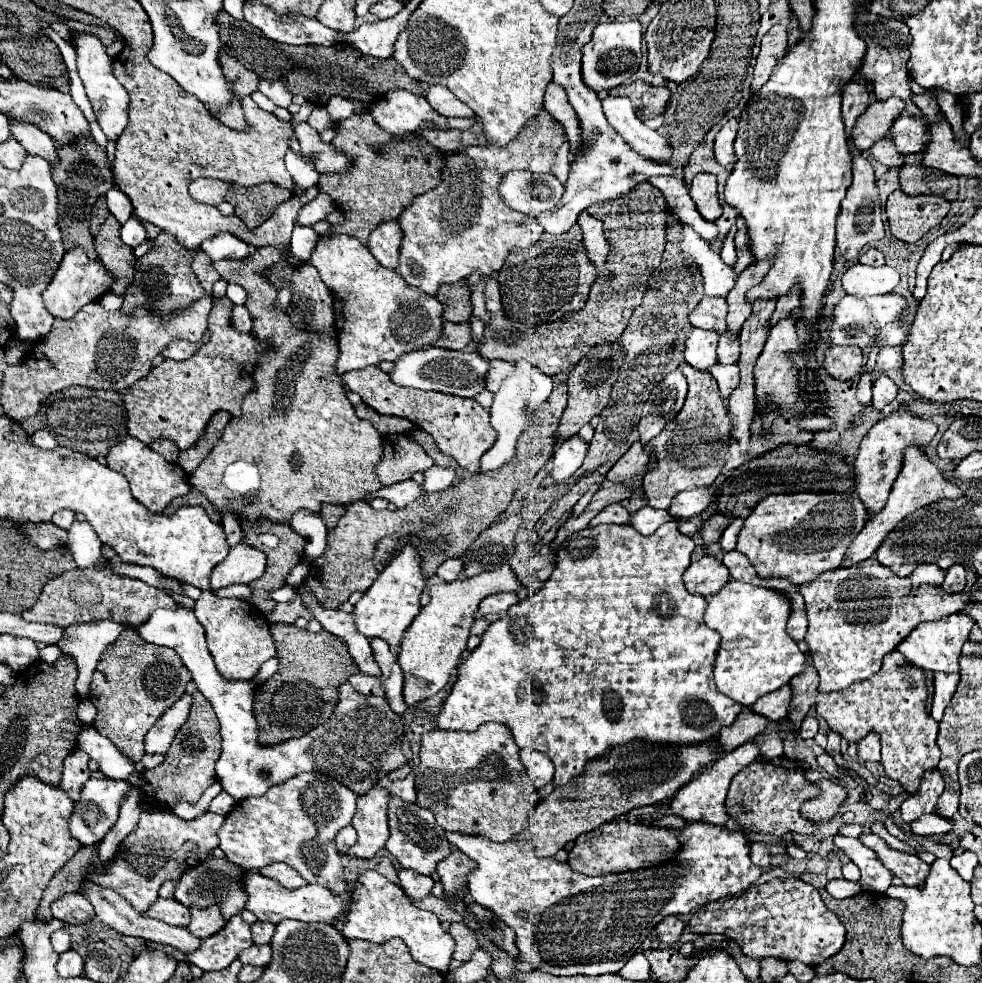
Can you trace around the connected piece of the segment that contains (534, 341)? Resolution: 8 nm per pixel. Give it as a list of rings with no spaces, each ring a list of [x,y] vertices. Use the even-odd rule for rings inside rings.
[[[641,182],[629,194],[615,200],[597,202],[589,206],[587,212],[589,216],[603,222],[605,238],[611,248],[607,256],[607,268],[613,272],[613,280],[609,280],[609,284],[595,282],[585,308],[553,324],[527,328],[525,324],[511,322],[507,318],[489,320],[483,332],[483,342],[475,342],[477,354],[481,354],[485,360],[517,362],[523,358],[537,366],[543,374],[555,376],[565,368],[575,366],[591,348],[615,342],[623,334],[633,310],[645,296],[649,276],[661,262],[667,226],[665,198],[655,186]]]

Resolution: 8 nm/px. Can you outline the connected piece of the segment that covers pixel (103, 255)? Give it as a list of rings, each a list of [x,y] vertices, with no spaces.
[[[109,216],[101,224],[101,230],[95,238],[95,250],[99,254],[99,260],[115,274],[115,282],[111,286],[111,292],[115,292],[115,294],[123,294],[131,286],[133,274],[135,274],[133,250],[125,248],[125,244],[121,244],[119,230],[121,230],[121,226],[117,224],[117,220],[113,220],[113,216]]]

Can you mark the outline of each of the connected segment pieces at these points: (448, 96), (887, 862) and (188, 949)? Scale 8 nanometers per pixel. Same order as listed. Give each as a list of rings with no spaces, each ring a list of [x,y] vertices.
[[[439,84],[429,86],[425,98],[429,100],[431,108],[435,112],[439,112],[441,116],[459,116],[461,118],[461,116],[473,116],[475,114],[465,102],[455,98],[455,94],[449,88],[439,86]]]
[[[861,834],[859,840],[867,848],[871,848],[881,860],[881,864],[889,868],[895,876],[899,876],[905,886],[919,886],[921,882],[925,882],[925,876],[929,874],[929,864],[925,864],[917,854],[893,850],[883,838],[875,834]]]
[[[85,882],[83,888],[85,888],[85,898],[95,906],[97,918],[103,920],[107,926],[115,928],[119,934],[135,936],[135,938],[145,938],[145,940],[149,940],[149,942],[163,944],[163,946],[173,946],[175,950],[179,950],[179,952],[183,952],[183,954],[191,954],[191,952],[195,952],[195,950],[201,946],[201,940],[195,938],[187,928],[175,928],[175,926],[169,926],[169,924],[165,924],[165,922],[159,922],[159,920],[141,916],[137,910],[131,908],[129,902],[125,902],[125,900],[123,900],[117,892],[113,892],[113,890],[107,890],[107,888],[101,888],[101,886],[97,886],[97,884],[89,884],[89,882]]]

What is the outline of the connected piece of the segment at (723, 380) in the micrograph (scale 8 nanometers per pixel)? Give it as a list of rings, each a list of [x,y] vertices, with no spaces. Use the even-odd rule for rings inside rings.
[[[717,364],[709,370],[713,374],[713,378],[717,380],[719,384],[719,392],[721,392],[721,398],[729,398],[729,394],[737,388],[739,384],[739,368],[737,366],[723,366],[723,364]]]

